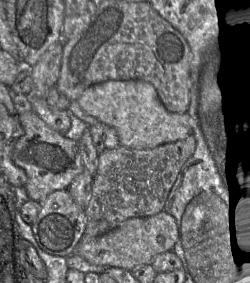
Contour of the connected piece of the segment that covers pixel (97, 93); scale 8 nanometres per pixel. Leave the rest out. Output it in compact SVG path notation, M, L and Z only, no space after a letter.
M109 80L91 85L77 99L80 107L102 123L113 127L120 145L133 149L153 148L192 134L187 113L171 113L161 103L154 86L143 80Z

